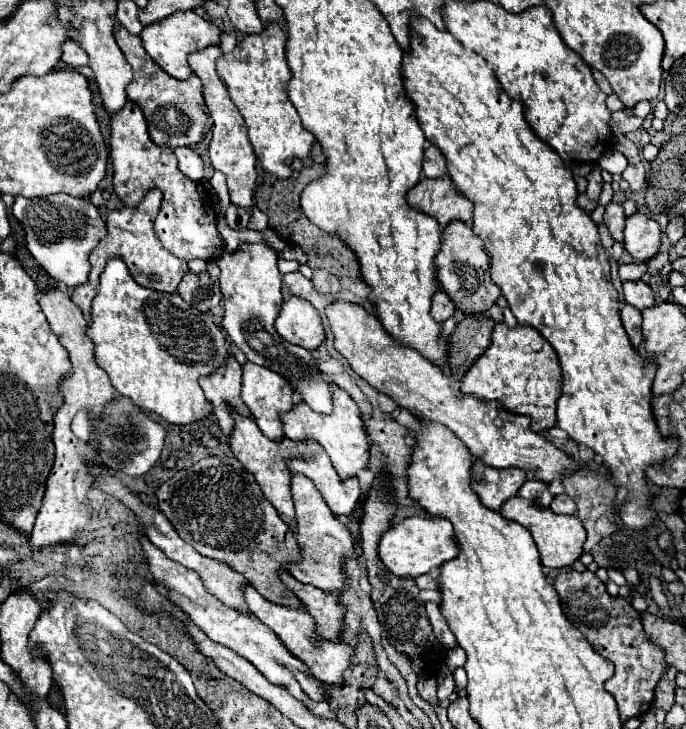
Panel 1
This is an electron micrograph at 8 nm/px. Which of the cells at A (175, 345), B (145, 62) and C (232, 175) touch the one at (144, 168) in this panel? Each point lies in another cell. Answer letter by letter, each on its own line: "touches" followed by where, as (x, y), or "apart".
A: apart
B: touches (147, 127)
C: apart

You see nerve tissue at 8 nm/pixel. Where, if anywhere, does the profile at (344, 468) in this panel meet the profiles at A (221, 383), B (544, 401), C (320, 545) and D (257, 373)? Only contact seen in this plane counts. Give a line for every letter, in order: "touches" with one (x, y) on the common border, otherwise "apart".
A: apart
B: apart
C: apart
D: touches (281, 421)

